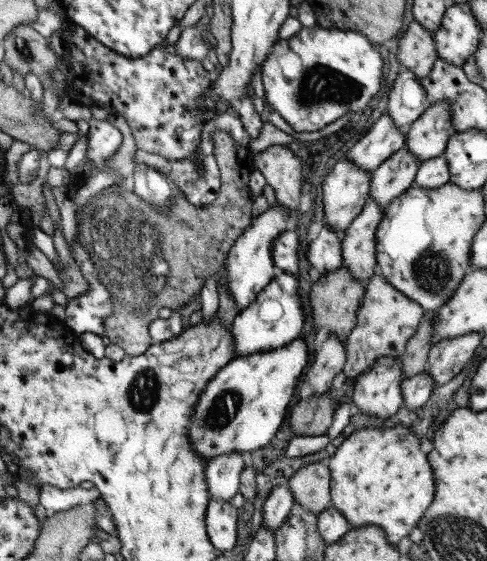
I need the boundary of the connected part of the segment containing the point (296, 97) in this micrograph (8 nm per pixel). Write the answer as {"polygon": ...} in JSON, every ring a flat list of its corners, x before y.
{"polygon":[[315,27,303,29,291,38,279,39,269,49,267,59,260,67,265,102,295,132,315,132,344,114,357,113,361,108,367,108,372,103,375,92,379,91,384,66,381,49,369,43,365,35,351,30,327,31]]}

